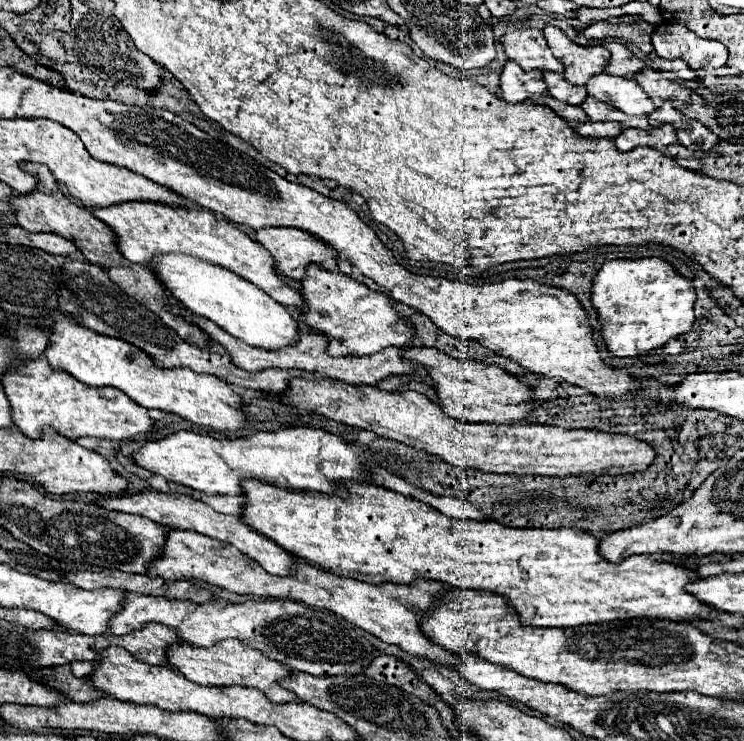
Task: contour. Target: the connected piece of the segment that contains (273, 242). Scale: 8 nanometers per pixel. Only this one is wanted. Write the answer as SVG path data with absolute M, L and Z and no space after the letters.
M258 228L254 240L272 254L274 270L290 280L302 280L306 276L306 266L312 262L326 268L328 272L338 272L336 252L332 248L328 248L322 240L318 240L314 236L306 236L306 232L302 232L302 230L296 230L296 228Z

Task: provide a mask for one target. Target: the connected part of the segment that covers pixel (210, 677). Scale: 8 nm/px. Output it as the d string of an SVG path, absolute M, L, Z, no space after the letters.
M222 640L210 648L200 648L200 646L188 644L188 642L178 642L166 650L166 660L172 668L182 672L188 680L194 680L196 684L202 684L202 686L238 684L238 686L250 686L250 688L262 690L270 698L270 702L276 702L276 704L296 700L296 696L290 690L286 690L278 684L278 680L284 676L290 676L290 672L280 662L264 656L262 652L258 652L254 648L244 646L238 640Z

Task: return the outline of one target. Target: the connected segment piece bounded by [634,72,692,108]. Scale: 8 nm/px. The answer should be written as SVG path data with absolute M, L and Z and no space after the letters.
M640 72L634 76L634 80L648 92L648 96L652 98L652 102L660 108L664 104L664 100L680 100L680 102L690 102L690 90L684 88L678 82L666 80L666 78L658 78L654 80L652 74L648 76L646 72Z

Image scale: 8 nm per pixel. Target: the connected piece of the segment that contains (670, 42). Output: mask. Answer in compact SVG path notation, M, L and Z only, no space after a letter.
M664 22L652 32L652 44L660 58L680 58L690 68L720 68L728 60L728 50L722 42L694 36L686 26Z

